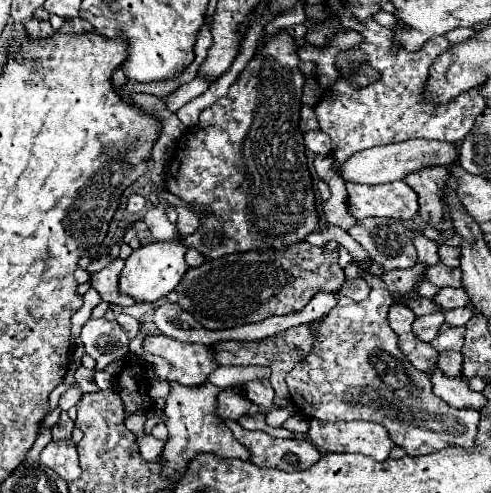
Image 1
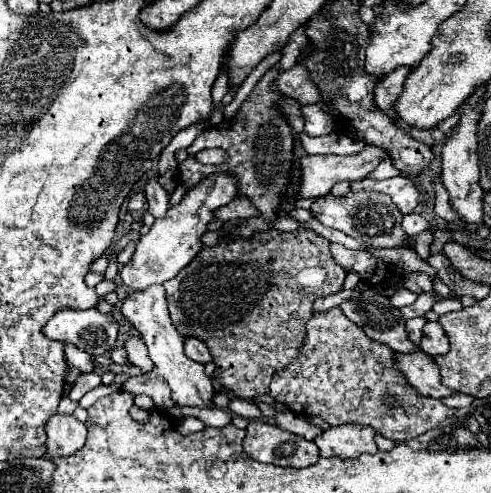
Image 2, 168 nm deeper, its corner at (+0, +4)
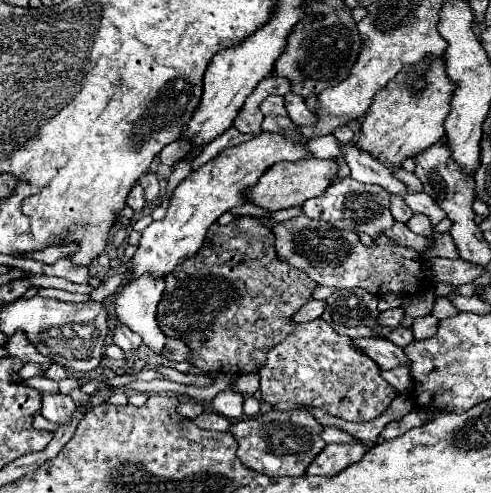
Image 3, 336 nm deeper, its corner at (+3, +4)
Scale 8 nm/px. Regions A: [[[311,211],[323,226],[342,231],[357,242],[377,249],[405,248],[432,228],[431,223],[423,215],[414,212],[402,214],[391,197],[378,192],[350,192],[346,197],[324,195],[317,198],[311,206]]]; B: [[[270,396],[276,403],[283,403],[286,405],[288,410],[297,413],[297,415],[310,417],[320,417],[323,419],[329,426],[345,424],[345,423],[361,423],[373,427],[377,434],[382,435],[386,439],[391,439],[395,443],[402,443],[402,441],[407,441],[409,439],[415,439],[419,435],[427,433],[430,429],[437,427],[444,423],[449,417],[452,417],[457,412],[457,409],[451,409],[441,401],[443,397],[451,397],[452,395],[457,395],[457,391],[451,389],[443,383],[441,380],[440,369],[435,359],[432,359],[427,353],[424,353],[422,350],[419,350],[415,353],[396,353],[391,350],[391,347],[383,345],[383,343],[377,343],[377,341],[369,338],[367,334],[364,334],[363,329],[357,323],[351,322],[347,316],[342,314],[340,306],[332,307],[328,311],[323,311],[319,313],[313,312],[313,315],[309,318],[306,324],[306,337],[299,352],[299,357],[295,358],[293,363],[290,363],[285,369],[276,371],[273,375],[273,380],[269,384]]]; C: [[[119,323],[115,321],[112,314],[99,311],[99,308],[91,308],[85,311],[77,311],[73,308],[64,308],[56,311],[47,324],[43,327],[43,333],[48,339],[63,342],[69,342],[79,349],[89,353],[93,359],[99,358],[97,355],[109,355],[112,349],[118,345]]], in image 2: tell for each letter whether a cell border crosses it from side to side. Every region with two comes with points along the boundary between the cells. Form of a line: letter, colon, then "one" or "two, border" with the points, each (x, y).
A: two, border (404, 214), (401, 220), (401, 227), (407, 235), (409, 242)
B: two, border (396, 353), (396, 366), (406, 380), (422, 395), (440, 398)
C: one

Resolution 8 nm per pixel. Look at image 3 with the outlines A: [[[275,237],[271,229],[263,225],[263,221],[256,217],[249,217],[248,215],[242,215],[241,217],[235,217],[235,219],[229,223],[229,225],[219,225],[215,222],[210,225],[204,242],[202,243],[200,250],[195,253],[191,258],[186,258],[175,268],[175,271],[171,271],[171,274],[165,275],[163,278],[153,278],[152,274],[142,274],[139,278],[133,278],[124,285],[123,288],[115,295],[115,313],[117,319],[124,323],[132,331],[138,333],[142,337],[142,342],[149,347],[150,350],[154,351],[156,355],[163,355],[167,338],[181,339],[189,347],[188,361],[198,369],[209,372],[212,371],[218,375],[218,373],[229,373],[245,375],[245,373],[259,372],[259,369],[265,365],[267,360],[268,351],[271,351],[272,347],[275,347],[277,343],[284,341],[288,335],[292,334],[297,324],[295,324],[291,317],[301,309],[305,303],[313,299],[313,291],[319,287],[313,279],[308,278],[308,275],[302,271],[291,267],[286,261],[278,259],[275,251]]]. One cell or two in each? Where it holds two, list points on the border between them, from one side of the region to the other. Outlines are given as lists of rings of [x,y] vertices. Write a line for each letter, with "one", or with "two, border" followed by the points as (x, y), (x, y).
A: two, border (163, 277), (164, 288), (156, 307), (155, 320), (158, 327), (167, 337)

